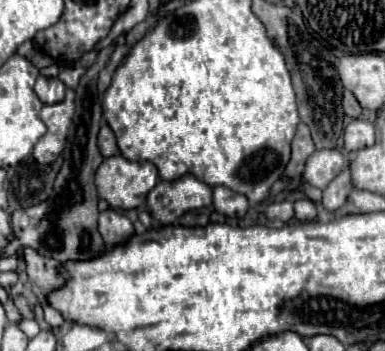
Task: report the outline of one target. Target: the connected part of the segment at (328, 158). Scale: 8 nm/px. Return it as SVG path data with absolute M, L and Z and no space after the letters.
M315 150L305 164L303 180L315 188L325 188L345 168L345 156L339 150Z

